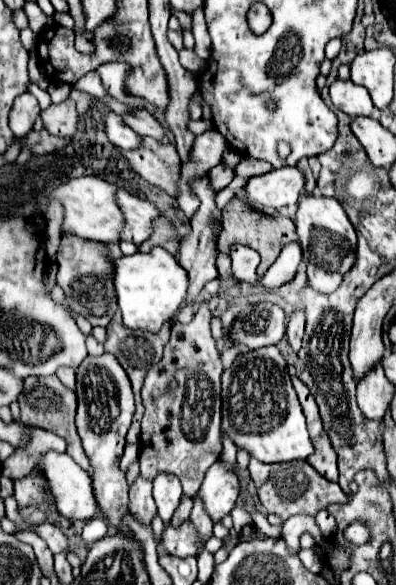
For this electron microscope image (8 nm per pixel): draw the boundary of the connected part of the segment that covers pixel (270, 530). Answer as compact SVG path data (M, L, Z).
M256 510L250 514L259 532L263 533L267 537L277 538L277 539L281 538L282 536L281 526L271 525L268 522L267 517L260 514Z

